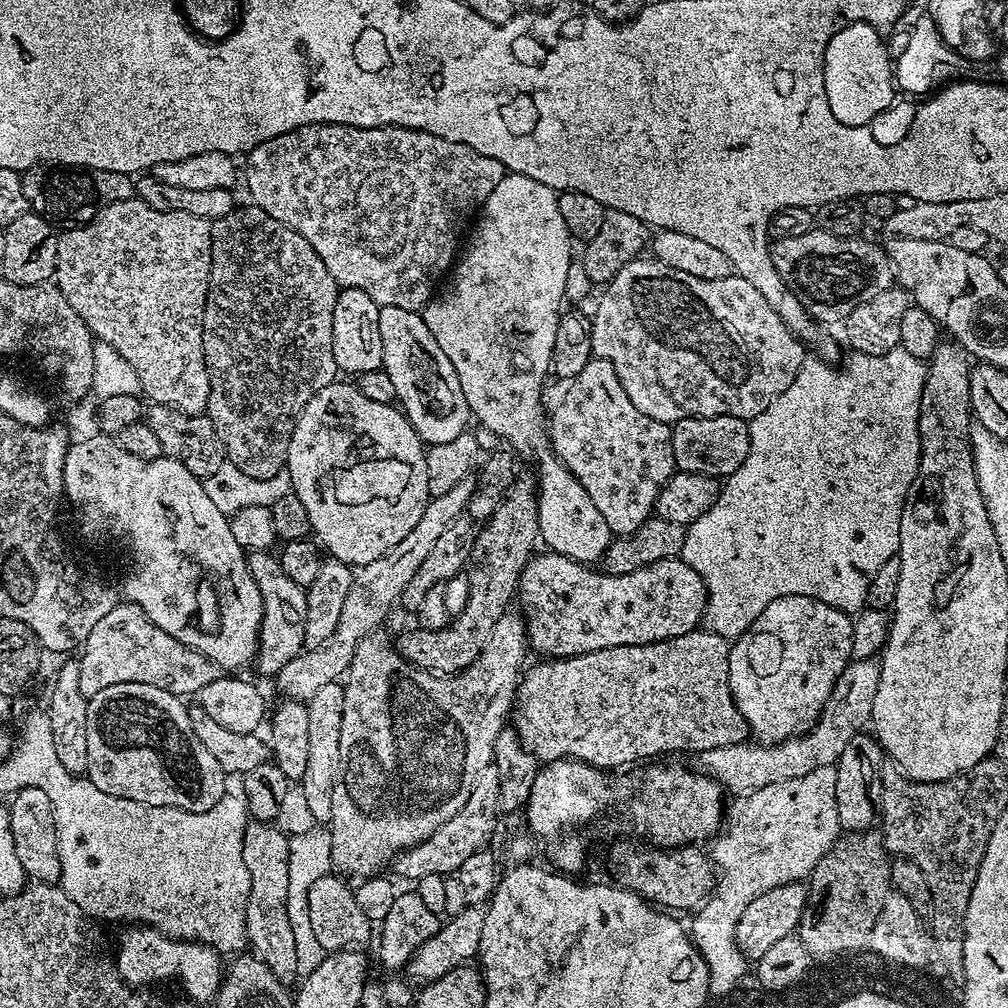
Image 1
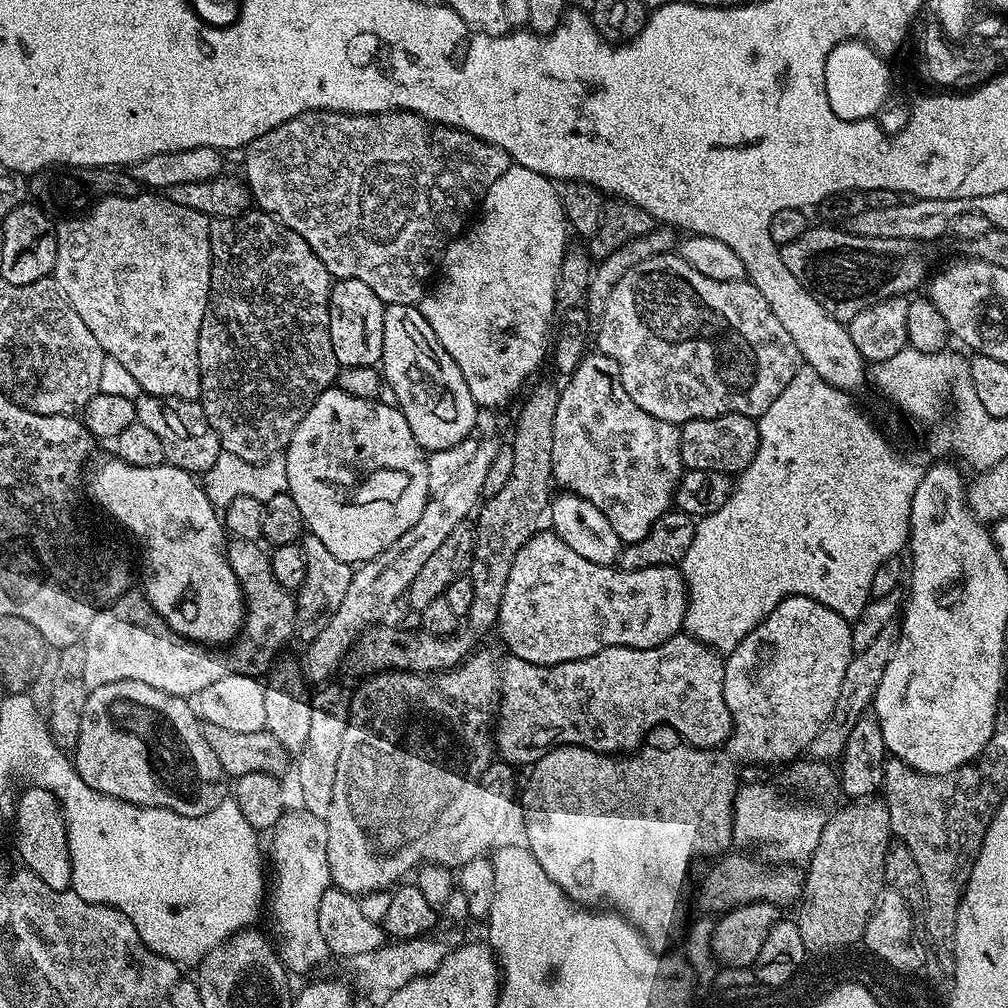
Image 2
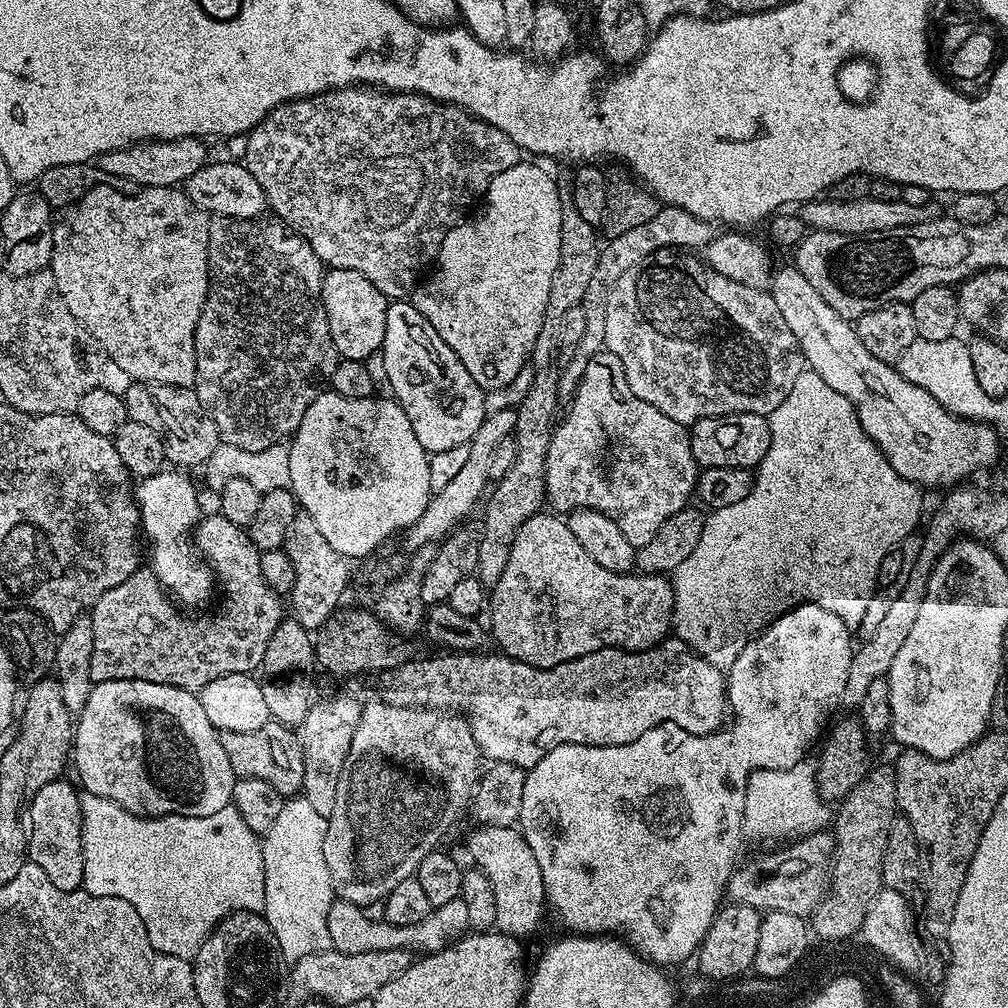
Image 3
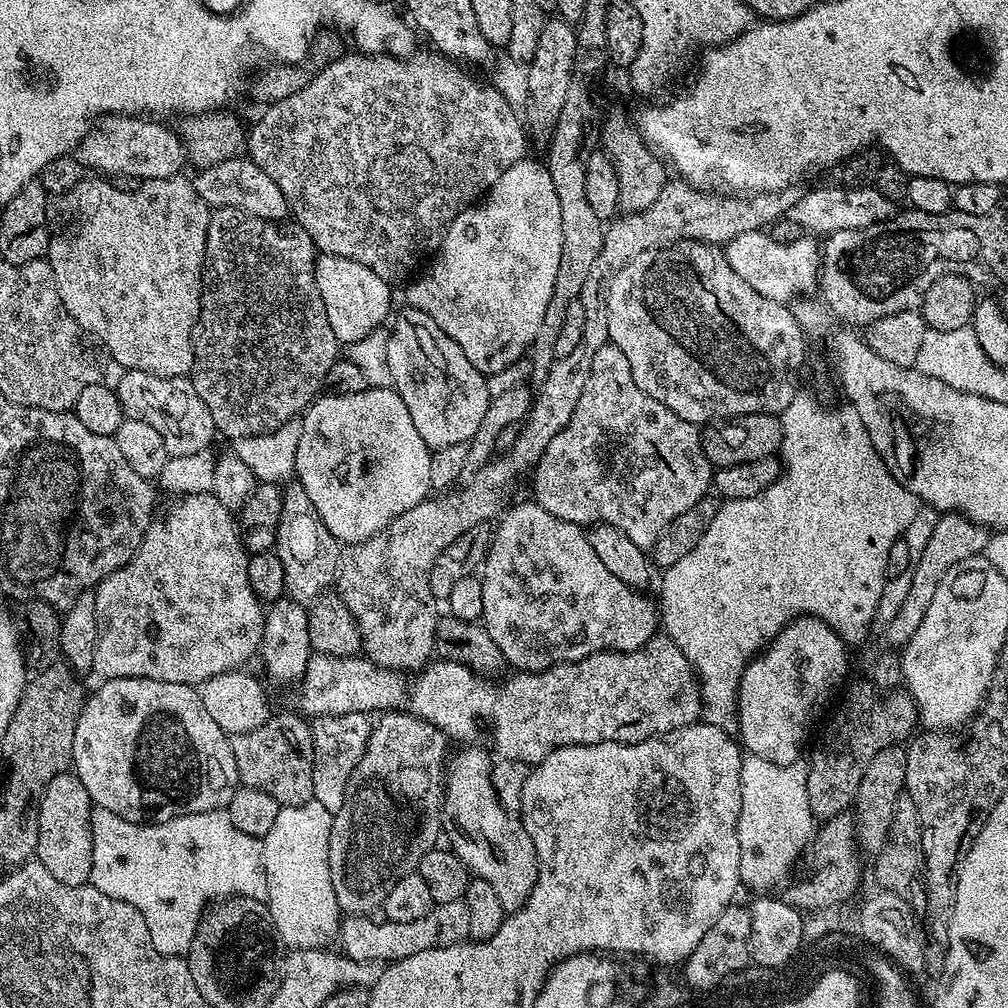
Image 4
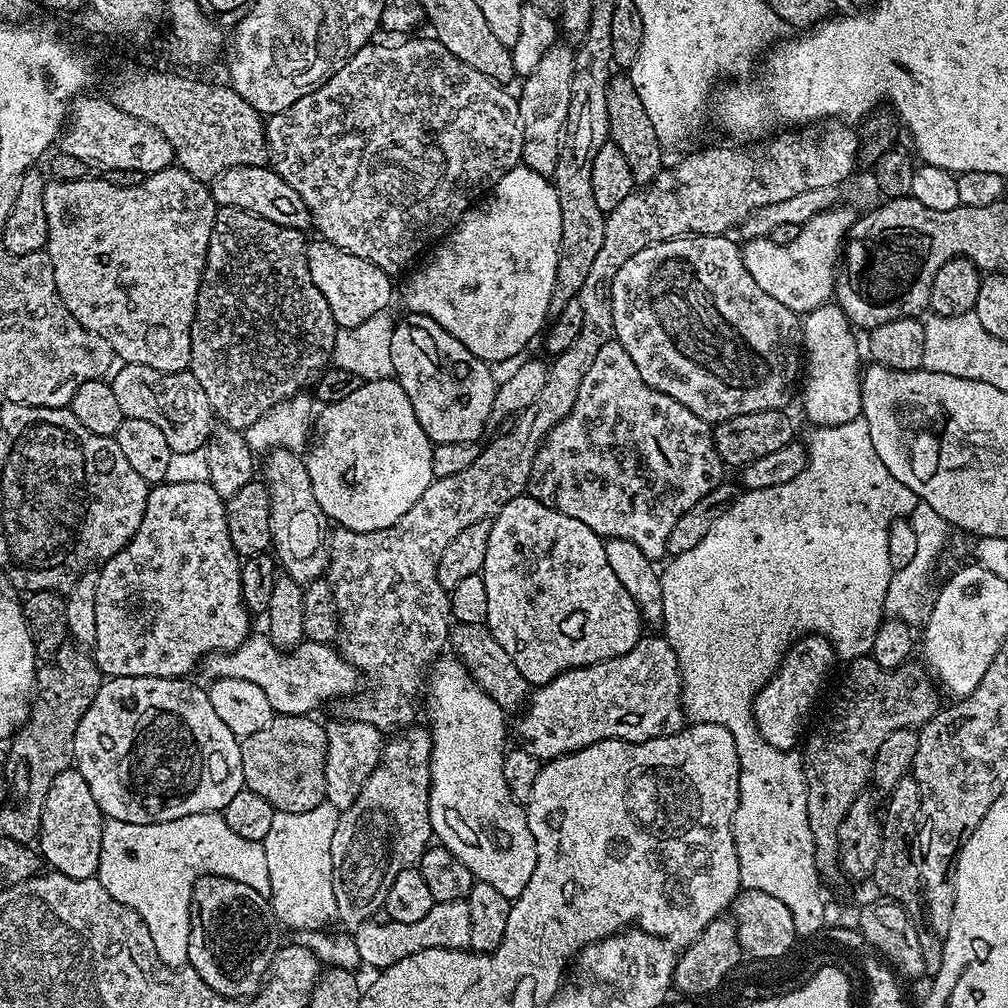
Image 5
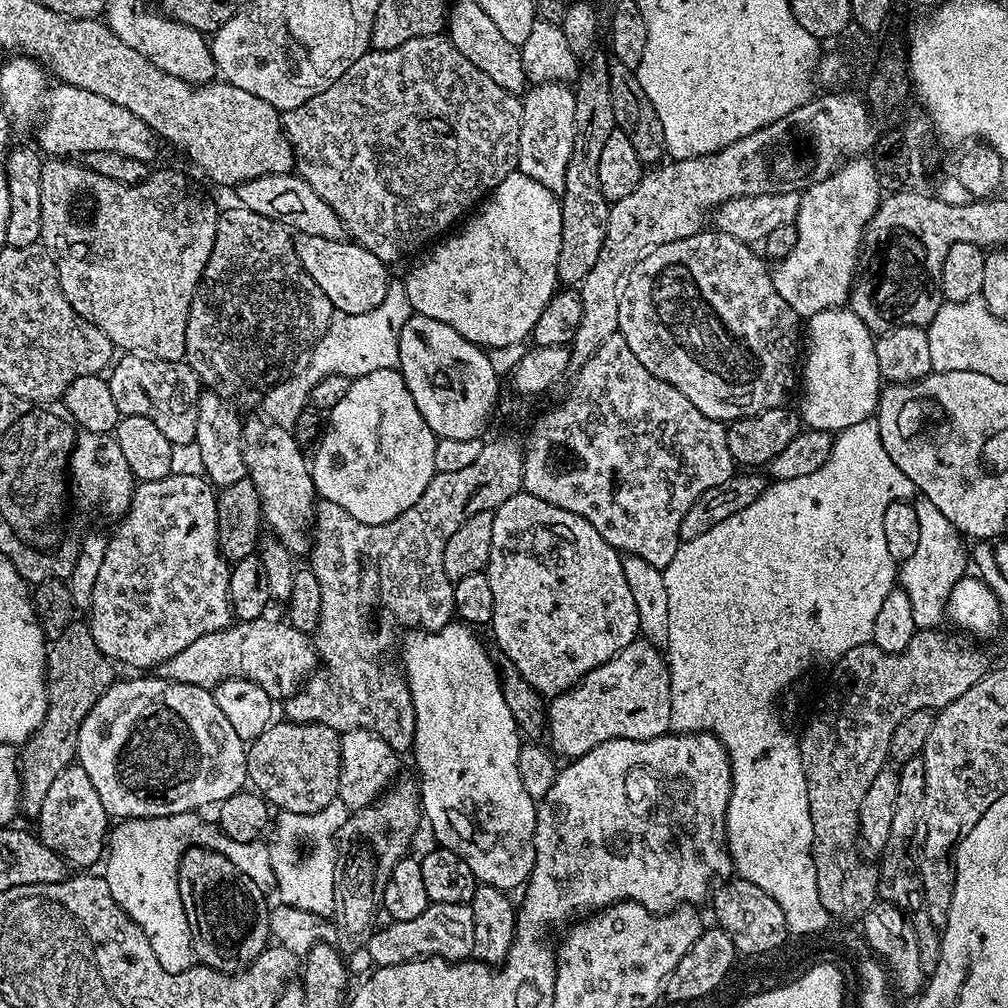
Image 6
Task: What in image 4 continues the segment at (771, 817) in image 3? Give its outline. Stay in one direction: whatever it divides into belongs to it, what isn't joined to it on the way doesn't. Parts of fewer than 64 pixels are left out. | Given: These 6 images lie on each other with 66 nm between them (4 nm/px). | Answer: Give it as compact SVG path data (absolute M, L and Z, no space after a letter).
M748 754L740 766L740 785L742 786L742 810L738 814L738 846L742 850L740 863L741 885L750 887L756 894L772 894L784 883L793 879L795 864L801 863L808 842L814 835L814 817L810 810L808 797L808 769L804 766L785 766L765 756Z

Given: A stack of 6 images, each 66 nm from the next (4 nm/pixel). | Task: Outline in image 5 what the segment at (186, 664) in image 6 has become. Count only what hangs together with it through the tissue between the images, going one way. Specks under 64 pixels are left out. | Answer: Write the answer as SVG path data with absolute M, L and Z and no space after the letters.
M249 635L230 652L214 651L203 657L202 669L209 681L222 678L242 678L254 682L270 701L273 713L281 716L307 716L315 713L319 704L335 698L339 692L347 693L358 677L358 669L352 665L332 644L319 644L310 639L291 650L277 648L267 635Z

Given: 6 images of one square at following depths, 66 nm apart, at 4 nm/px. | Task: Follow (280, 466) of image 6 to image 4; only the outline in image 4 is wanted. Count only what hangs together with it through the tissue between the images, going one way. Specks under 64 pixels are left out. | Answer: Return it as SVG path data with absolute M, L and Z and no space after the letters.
M292 482L287 487L283 489L282 514L274 551L282 562L282 570L286 570L284 587L287 595L299 604L310 606L337 583L342 544L335 540L330 530L326 530L322 518L318 518L318 510L314 510L314 502L310 502L310 494L306 494L303 486Z

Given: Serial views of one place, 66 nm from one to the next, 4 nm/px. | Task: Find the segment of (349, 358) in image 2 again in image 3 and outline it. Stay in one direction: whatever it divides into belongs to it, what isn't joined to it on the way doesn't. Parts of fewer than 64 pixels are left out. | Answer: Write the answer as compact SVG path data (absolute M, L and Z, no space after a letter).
M328 268L322 282L322 302L326 306L330 338L334 338L337 357L366 362L383 349L390 300L370 282L370 278L366 278L366 274L358 274L358 270Z

